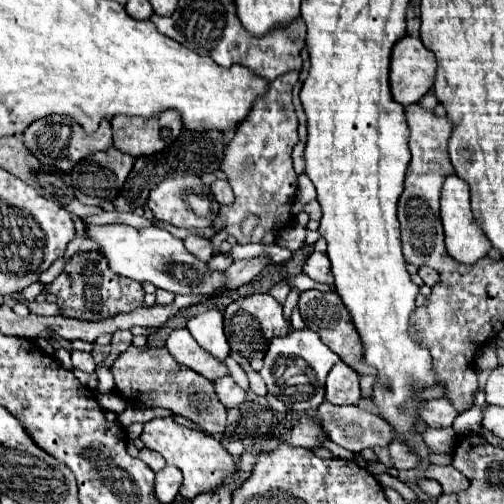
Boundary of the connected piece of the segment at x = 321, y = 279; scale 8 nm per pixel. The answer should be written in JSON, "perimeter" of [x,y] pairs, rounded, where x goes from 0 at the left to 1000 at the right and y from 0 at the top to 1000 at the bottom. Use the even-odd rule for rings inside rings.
{"perimeter":[[[621,498],[621,506],[609,514],[609,522],[601,526],[601,538],[629,562],[661,562],[661,542],[657,542],[657,526],[653,526],[653,510],[645,502]]]}

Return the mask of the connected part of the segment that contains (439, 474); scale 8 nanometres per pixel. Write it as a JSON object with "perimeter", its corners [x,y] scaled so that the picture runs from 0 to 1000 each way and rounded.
{"perimeter":[[[851,923],[843,935],[847,950],[863,950],[875,958],[879,978],[911,978],[931,966],[931,950],[915,942],[903,927],[895,923]]]}

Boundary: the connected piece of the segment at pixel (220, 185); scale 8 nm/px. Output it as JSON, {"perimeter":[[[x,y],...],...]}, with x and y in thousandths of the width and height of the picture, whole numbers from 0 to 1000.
{"perimeter":[[[431,355],[427,363],[419,363],[415,375],[419,375],[419,387],[423,387],[438,407],[450,407],[450,403],[462,399],[462,379],[458,379],[458,371],[454,371],[450,359]]]}

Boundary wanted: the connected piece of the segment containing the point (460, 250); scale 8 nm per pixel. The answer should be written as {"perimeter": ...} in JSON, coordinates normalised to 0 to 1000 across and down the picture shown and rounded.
{"perimeter":[[[891,347],[879,363],[875,438],[883,446],[883,494],[903,518],[911,518],[919,526],[938,526],[950,514],[958,514],[966,506],[966,498],[974,494],[970,474],[958,466],[958,458],[950,458],[950,446],[938,435],[938,423],[931,411],[931,367],[919,355],[911,355],[907,347]]]}

